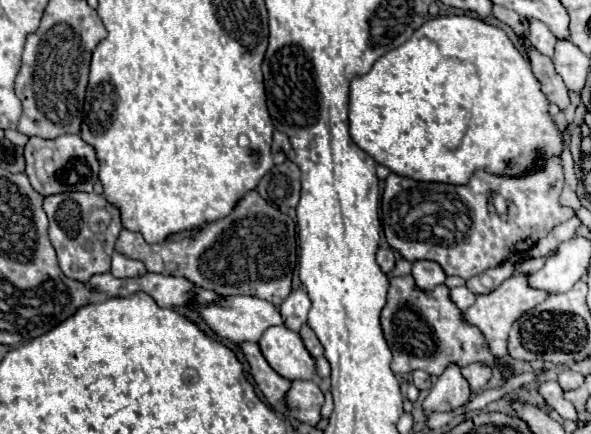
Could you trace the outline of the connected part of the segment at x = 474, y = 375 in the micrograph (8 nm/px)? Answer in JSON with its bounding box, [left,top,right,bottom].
[462,362,492,392]

